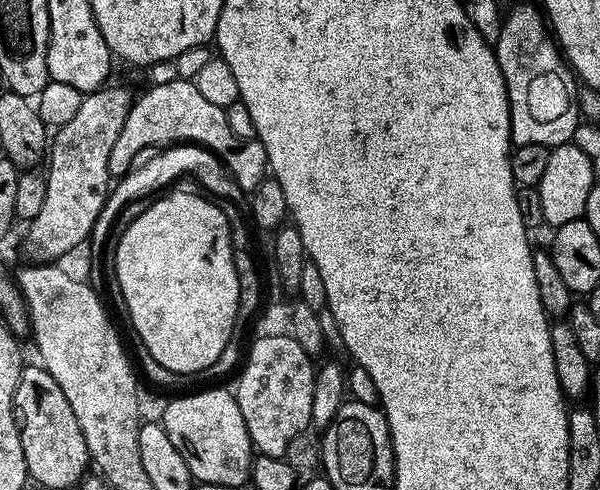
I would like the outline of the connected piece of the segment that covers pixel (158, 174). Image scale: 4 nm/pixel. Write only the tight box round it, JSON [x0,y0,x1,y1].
[90,144,220,281]

